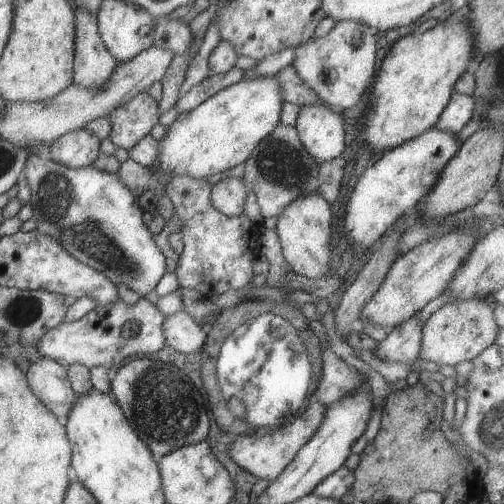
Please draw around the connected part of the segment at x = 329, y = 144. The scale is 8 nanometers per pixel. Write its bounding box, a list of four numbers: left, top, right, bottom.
[294,103,345,164]

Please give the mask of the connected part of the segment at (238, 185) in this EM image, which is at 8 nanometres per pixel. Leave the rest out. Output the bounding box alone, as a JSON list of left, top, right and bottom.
[210,176,247,217]

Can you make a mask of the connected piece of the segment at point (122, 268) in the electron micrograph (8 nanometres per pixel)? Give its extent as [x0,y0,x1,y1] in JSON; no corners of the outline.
[23,153,166,297]

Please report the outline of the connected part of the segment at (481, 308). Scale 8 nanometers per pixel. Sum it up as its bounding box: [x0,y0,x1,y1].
[417,299,499,369]

